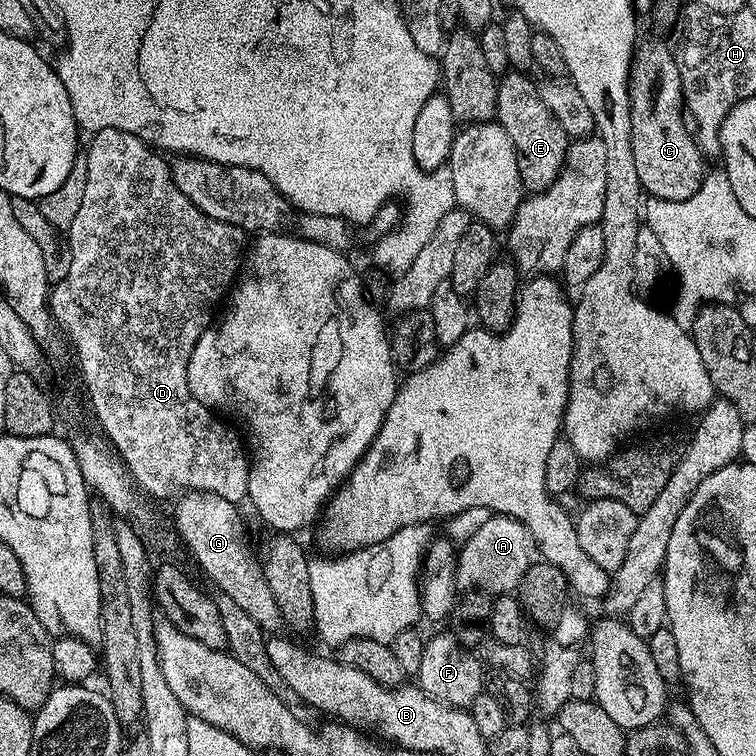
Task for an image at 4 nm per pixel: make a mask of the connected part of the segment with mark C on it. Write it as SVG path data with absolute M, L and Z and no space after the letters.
M658 37L637 43L628 93L632 95L632 145L638 182L653 200L682 202L690 198L704 181L706 157L686 119L677 57Z

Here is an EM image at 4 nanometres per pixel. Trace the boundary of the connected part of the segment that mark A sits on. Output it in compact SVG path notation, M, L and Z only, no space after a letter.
M493 514L470 539L459 545L456 557L456 587L460 590L487 592L493 597L517 591L526 574L530 557L530 537L520 521Z

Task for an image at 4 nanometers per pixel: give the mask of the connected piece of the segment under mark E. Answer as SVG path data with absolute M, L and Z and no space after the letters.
M509 70L499 77L496 89L495 119L510 134L510 142L514 142L514 150L518 158L518 174L529 193L541 192L549 188L563 170L568 153L570 137L562 126L558 126L558 118L546 110L546 102L542 102L539 87L532 85L531 75Z

